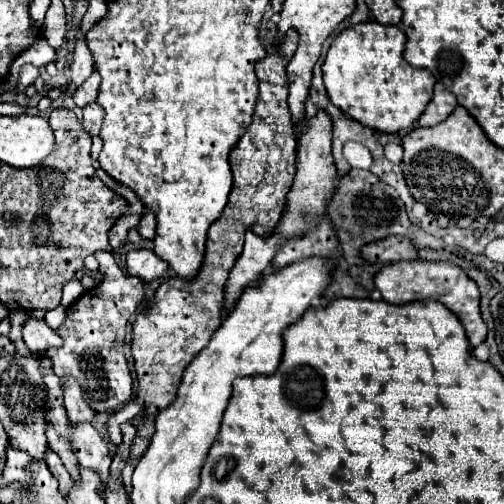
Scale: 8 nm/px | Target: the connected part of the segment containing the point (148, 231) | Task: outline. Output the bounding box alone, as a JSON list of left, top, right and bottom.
[138,212,156,240]

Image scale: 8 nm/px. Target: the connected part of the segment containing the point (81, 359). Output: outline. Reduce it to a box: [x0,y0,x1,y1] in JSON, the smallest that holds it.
[46,250,144,412]

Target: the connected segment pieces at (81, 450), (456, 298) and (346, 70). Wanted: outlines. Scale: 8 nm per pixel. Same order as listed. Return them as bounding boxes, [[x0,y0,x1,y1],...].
[[68,422,110,480],[376,260,486,348],[322,22,436,134]]

